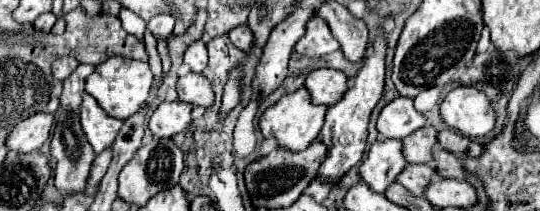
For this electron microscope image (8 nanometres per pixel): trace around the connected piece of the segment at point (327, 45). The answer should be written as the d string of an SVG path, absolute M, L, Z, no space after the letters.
M311 18L307 22L307 34L295 44L295 52L315 58L315 56L325 56L329 52L335 52L339 48L339 42L331 34L327 22L323 18Z

